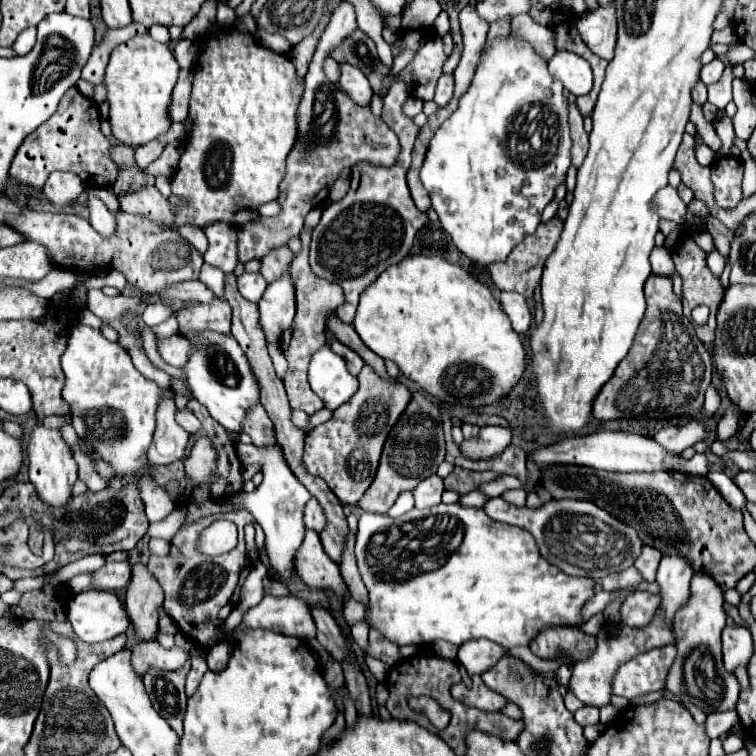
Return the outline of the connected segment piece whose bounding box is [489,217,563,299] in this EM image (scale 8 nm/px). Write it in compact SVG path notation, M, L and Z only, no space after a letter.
M553 217L547 223L541 223L537 227L537 233L525 237L525 241L521 241L521 245L517 245L509 253L509 257L505 261L491 263L489 265L489 273L491 273L493 283L501 291L515 291L515 293L521 293L527 299L531 299L535 295L535 289L539 287L539 279L541 279L541 273L543 273L543 265L545 265L547 257L553 253L557 241L559 241L561 231L563 231L563 221L559 217Z

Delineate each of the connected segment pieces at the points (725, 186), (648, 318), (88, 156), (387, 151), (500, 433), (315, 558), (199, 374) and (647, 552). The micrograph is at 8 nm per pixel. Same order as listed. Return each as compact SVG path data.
M721 157L711 165L711 181L715 203L723 209L735 207L741 199L741 181L743 181L743 163L737 157Z
M651 273L645 283L645 299L647 311L639 323L633 347L593 401L593 417L599 421L621 417L697 417L703 407L703 395L711 383L713 361L705 345L697 339L693 325L683 315L681 301L673 293L671 277Z
M69 89L45 125L25 137L9 173L21 183L41 189L53 171L73 171L91 187L109 187L119 175L119 167L111 159L111 143L99 127L99 109L93 99L83 97L77 89Z
M343 1L333 17L331 23L327 25L327 29L321 35L321 41L317 45L317 51L313 55L313 61L309 65L309 73L305 75L305 93L299 105L299 137L297 143L293 147L293 151L287 157L287 173L285 179L281 181L281 195L279 195L279 203L281 203L281 213L277 217L259 217L259 221L249 223L241 229L237 229L237 237L239 237L239 261L247 263L249 259L261 259L267 253L271 253L273 249L279 249L281 245L289 245L291 237L297 237L303 229L303 219L305 215L313 209L319 207L323 201L327 201L329 197L329 187L339 179L343 169L353 167L357 161L371 161L375 165L393 165L393 161L397 161L397 153L399 153L399 141L397 135L387 129L387 125L375 117L371 113L371 107L365 105L357 105L347 93L341 93L339 87L333 87L329 83L329 79L323 75L323 59L329 55L329 51L339 45L345 37L349 37L349 33L353 33L353 29L357 27L357 17L355 17L355 7L349 1Z
M487 425L481 429L481 433L475 439L463 441L459 445L459 449L467 459L479 461L479 459L491 459L491 457L501 455L509 443L511 443L511 431L509 429Z
M305 531L305 539L295 557L295 571L313 589L329 589L339 601L347 601L347 585L339 573L339 567L321 549L317 533Z
M205 333L205 337L189 339L197 349L191 353L183 371L187 373L187 385L191 387L193 397L203 403L211 417L227 431L241 433L247 409L259 403L259 385L245 353L233 337L221 337L219 333Z
M643 547L641 551L641 557L635 561L635 567L643 573L645 581L655 581L655 571L657 571L657 565L661 561L661 551L655 549L655 547Z

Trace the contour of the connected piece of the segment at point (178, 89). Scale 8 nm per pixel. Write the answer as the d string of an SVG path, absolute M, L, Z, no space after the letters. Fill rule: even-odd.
M181 69L179 81L173 89L173 97L171 97L171 121L185 121L187 113L189 113L189 95L191 95L191 81L193 81L193 71L191 69Z

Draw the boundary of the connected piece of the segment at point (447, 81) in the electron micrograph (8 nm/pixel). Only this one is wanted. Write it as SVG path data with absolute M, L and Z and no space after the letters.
M441 75L439 83L437 83L437 89L435 89L433 101L439 107L445 107L451 101L451 97L453 97L453 75Z

